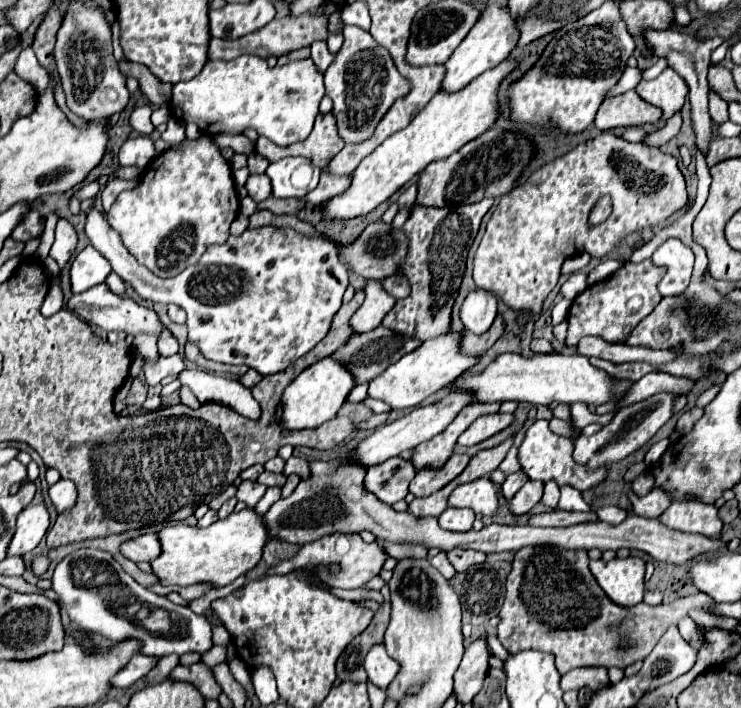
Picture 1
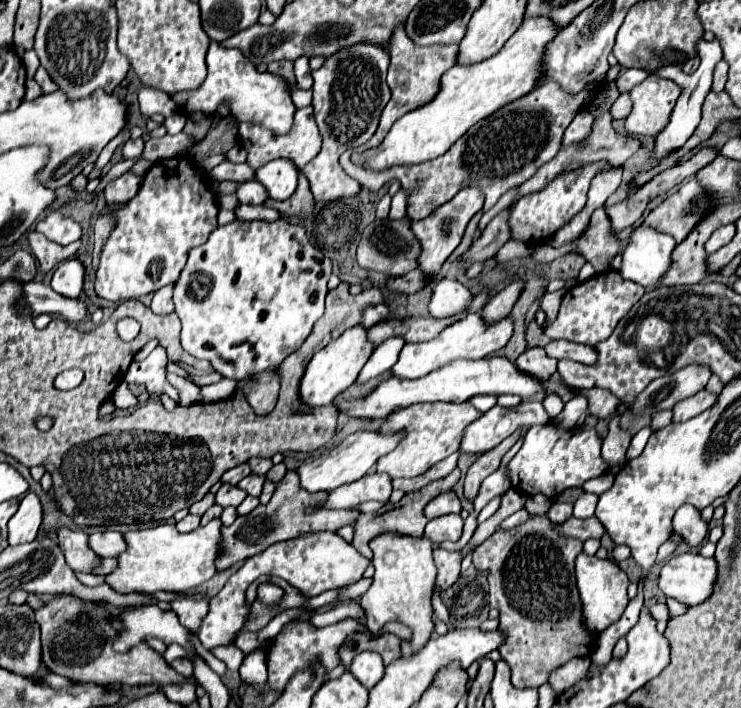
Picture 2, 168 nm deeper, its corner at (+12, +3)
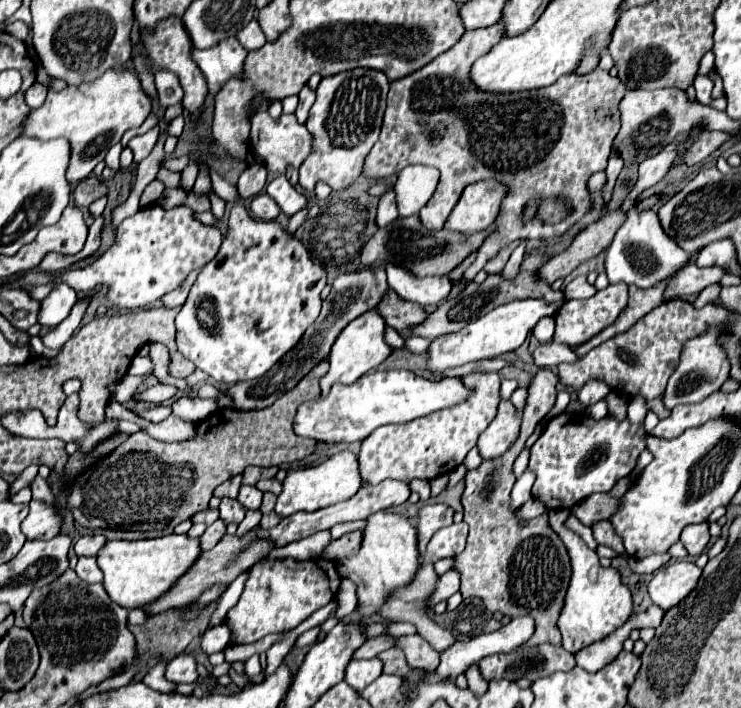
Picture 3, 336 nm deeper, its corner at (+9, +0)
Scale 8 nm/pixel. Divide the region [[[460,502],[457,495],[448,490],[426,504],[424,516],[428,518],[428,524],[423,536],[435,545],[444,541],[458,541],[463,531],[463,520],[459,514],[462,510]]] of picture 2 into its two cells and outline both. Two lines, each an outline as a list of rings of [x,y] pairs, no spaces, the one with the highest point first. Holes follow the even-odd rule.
[[[452,490],[445,491],[426,504],[424,516],[431,520],[443,515],[459,514],[462,510],[460,502],[460,499]]]
[[[448,514],[428,520],[423,536],[437,545],[444,541],[455,542],[462,537],[463,520],[460,514]]]

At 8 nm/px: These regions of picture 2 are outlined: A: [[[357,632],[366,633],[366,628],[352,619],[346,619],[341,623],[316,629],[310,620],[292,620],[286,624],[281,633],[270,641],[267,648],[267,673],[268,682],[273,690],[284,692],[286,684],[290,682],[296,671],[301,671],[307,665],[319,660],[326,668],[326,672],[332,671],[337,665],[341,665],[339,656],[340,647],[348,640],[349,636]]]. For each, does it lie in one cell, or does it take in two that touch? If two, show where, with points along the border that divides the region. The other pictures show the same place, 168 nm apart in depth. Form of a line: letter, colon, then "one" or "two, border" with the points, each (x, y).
A: one

